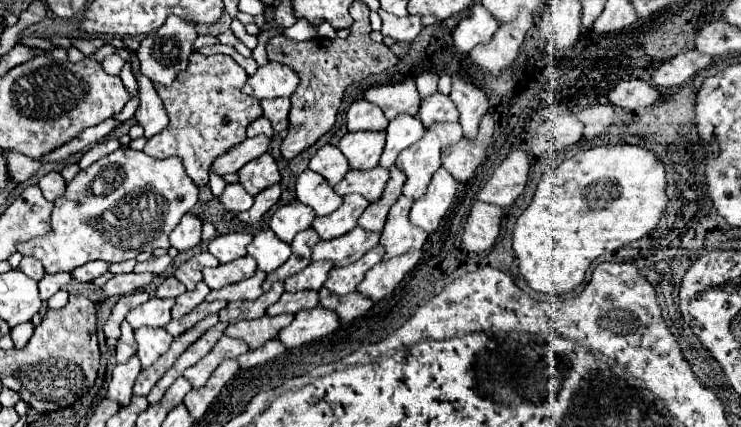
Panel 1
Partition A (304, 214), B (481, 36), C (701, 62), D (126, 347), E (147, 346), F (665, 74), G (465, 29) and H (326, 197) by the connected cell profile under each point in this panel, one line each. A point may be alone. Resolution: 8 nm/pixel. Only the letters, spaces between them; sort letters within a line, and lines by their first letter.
A
B G
C F
D
E
H

